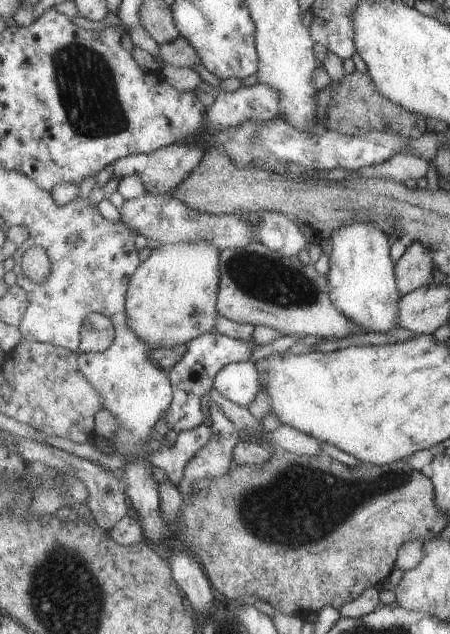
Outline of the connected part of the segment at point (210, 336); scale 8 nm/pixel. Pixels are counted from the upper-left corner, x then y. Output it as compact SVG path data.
M217 329L193 340L189 351L187 351L187 355L185 355L185 359L170 371L174 385L174 400L168 411L168 425L170 428L175 429L180 434L181 432L195 429L199 427L199 425L205 423L207 414L203 411L203 397L212 393L217 375L229 364L251 361L251 356L258 346L263 346L263 344L256 343L255 337L253 337L251 341L241 341L241 339L235 339L221 333Z

